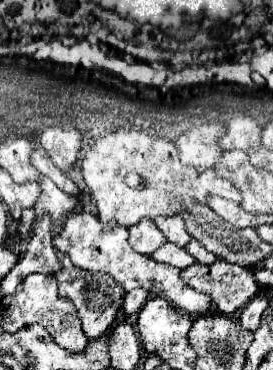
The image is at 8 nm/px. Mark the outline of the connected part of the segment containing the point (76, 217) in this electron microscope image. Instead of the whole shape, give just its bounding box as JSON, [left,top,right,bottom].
[53,212,211,314]

